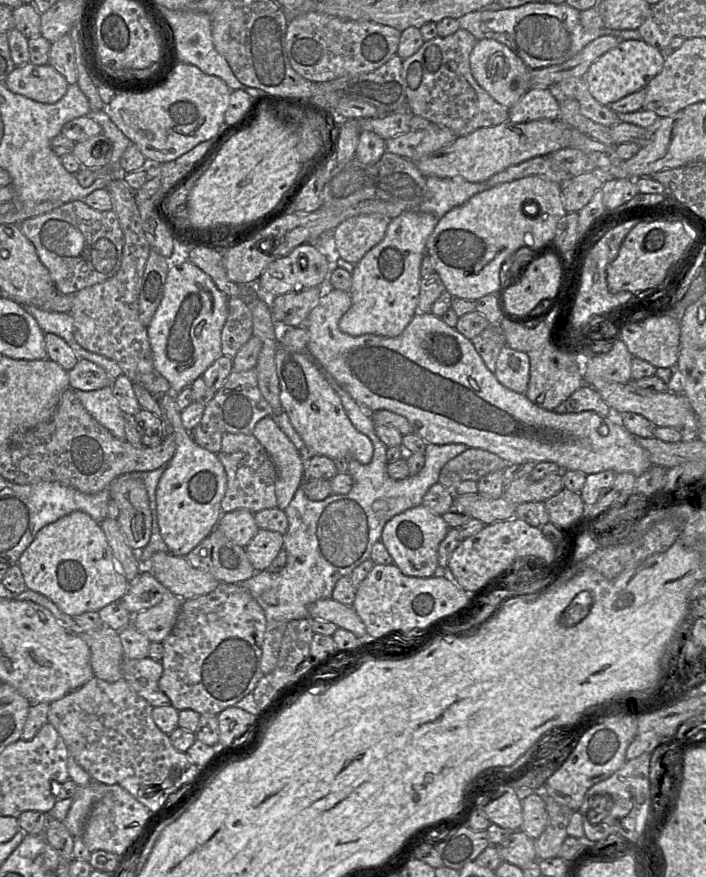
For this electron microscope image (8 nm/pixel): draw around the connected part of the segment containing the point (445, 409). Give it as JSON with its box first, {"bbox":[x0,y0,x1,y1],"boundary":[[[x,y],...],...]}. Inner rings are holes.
{"bbox":[306,287,653,477],"boundary":[[[332,287],[325,289],[306,319],[310,335],[308,355],[312,361],[318,361],[366,411],[388,410],[405,417],[414,434],[427,444],[464,444],[468,448],[491,452],[507,464],[554,462],[562,471],[575,470],[586,475],[612,470],[615,473],[629,472],[637,477],[653,465],[635,436],[623,425],[593,411],[566,414],[549,411],[532,403],[525,394],[503,386],[486,367],[471,340],[431,312],[416,313],[404,331],[394,338],[375,334],[350,336],[338,326],[350,307],[350,294]]]}

